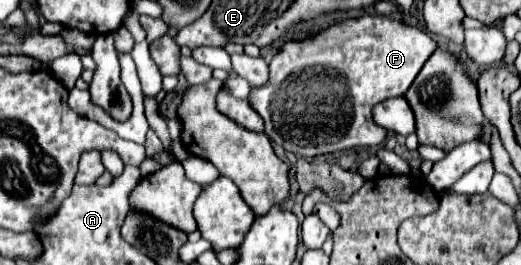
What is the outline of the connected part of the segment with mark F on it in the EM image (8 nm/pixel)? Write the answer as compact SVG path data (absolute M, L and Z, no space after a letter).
M360 16L334 24L304 42L286 42L270 62L270 78L264 86L252 88L248 104L256 110L266 130L264 134L280 144L284 150L294 152L298 158L314 158L336 150L356 146L378 146L386 140L386 130L374 124L372 108L388 98L404 96L424 62L432 56L438 44L420 28L404 24L390 16Z

